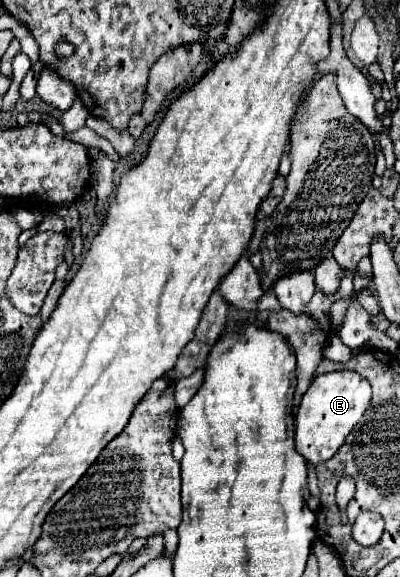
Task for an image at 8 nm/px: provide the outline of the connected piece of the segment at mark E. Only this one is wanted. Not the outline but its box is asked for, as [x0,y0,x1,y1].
[295,370,371,466]

